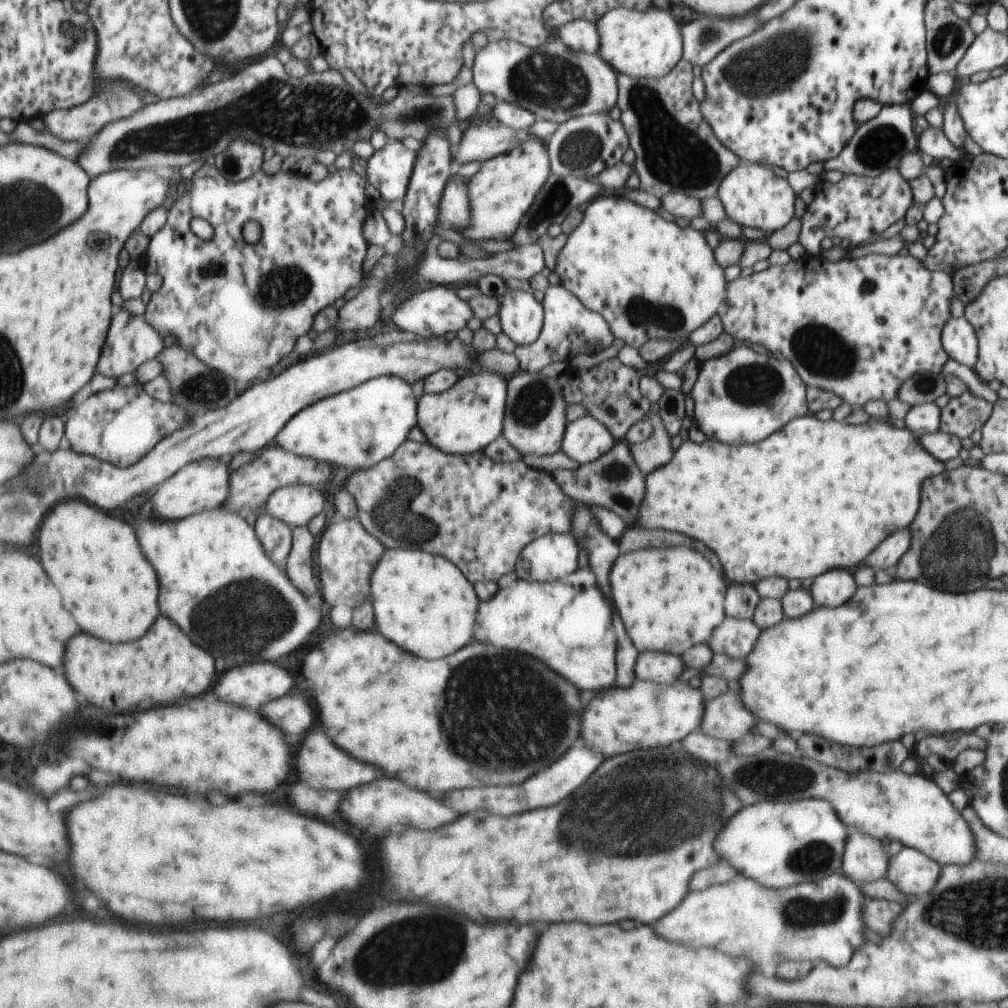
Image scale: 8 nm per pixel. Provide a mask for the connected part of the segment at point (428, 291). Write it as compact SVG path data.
M432 285L431 288L425 288L425 290L412 295L408 300L401 302L398 306L399 308L393 314L395 328L403 332L409 332L413 336L419 336L419 338L443 336L443 334L457 332L471 318L470 306L467 306L463 300L459 300L451 288L441 285Z

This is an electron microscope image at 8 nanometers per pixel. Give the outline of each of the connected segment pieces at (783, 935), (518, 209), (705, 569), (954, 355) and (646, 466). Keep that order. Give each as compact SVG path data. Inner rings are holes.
M841 872L778 889L737 876L723 884L687 892L683 906L671 910L667 918L653 926L659 926L659 934L673 942L715 946L715 950L731 956L755 958L761 972L773 972L775 964L785 960L819 962L823 958L831 966L843 966L867 942L861 916L865 896L859 885Z
M536 137L523 140L507 153L484 160L479 170L467 179L469 226L455 231L473 244L487 240L509 240L519 222L527 217L527 210L533 206L535 198L545 185L547 172L547 154Z
M645 548L619 554L619 562L615 562L615 570L611 570L607 584L611 588L611 600L615 602L617 614L637 652L661 650L664 653L681 655L691 650L691 646L707 642L715 626L722 624L726 613L723 612L723 578L713 570L705 556L691 548Z
M963 316L951 318L943 326L941 341L947 358L973 369L975 358L979 356L979 342L971 322Z
M647 411L645 417L651 424L650 437L641 444L629 445L629 454L633 458L633 464L641 472L641 476L667 464L674 453L671 450L671 438L669 438L665 426L661 424L658 413Z

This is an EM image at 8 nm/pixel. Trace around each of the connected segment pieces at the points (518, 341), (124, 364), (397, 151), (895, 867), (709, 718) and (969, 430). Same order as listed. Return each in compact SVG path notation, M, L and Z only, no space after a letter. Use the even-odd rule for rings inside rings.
M511 291L498 306L500 331L516 346L531 344L541 332L545 311L530 291Z
M121 310L115 315L111 324L111 332L108 334L105 346L103 346L102 357L98 363L97 374L103 374L105 378L118 379L124 374L133 373L149 360L157 359L159 354L165 350L165 340L161 334L151 326L144 315L131 314L129 310Z
M386 139L384 146L373 150L367 158L366 180L378 190L382 200L393 202L406 196L415 166L415 154L401 141Z
M902 847L890 858L884 879L896 886L903 896L929 892L942 876L941 865L914 848Z
M727 690L713 700L703 700L703 722L699 722L698 731L717 740L732 742L747 735L757 721L741 704L737 692Z
M969 390L957 398L951 397L947 405L939 408L937 431L959 437L960 440L979 430L989 418L992 404L973 396Z

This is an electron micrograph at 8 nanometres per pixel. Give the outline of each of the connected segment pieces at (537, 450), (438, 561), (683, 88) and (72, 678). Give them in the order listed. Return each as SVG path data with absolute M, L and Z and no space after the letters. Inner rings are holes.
M517 372L507 381L507 406L503 410L501 435L509 442L509 446L515 448L519 456L551 455L561 448L567 426L565 410L567 410L567 402L563 400L561 388L555 382L555 377L547 378L536 373Z
M386 548L370 577L369 599L374 610L374 630L377 628L385 638L391 638L391 642L403 646L403 650L419 654L419 658L443 658L453 654L473 636L479 600L463 574L441 556L425 554L421 549Z
M684 59L659 79L635 79L617 74L619 121L627 134L628 147L635 153L633 170L639 177L639 189L659 198L670 192L709 198L718 192L722 179L741 160L718 142L703 122L697 102L691 94L691 64Z
M159 618L155 624L155 630L147 634L147 638L141 638L139 642L129 644L111 644L97 638L91 638L89 634L79 634L71 646L67 646L67 680L75 688L78 698L85 698L87 705L107 706L115 708L117 714L125 710L149 710L153 706L167 706L175 704L185 698L193 698L199 694L205 694L217 680L217 666L215 658L191 642L191 638L169 618Z

